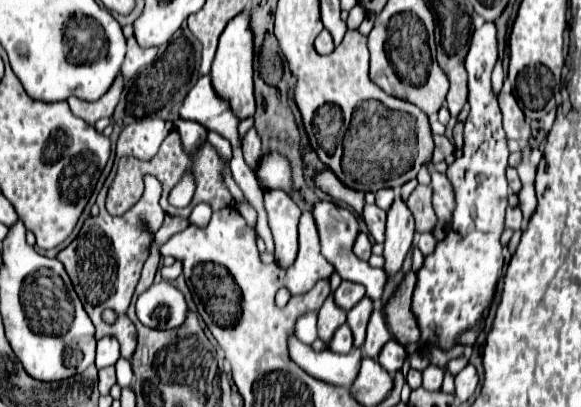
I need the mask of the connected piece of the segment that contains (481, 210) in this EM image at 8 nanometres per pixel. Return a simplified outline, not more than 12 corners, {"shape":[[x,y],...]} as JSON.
{"shape":[[496,27],[472,33],[456,209],[416,273],[420,351],[488,315],[512,191],[490,87]]}

